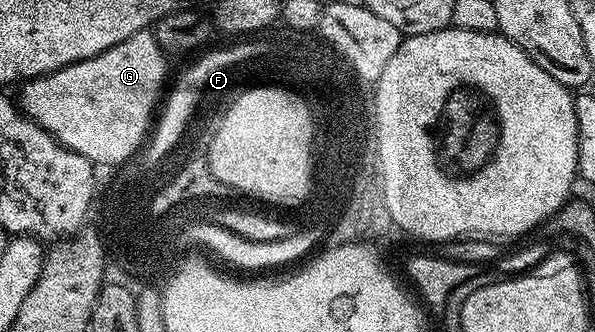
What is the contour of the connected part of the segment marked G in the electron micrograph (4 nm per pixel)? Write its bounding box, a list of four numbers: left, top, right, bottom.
[19,31,167,166]

